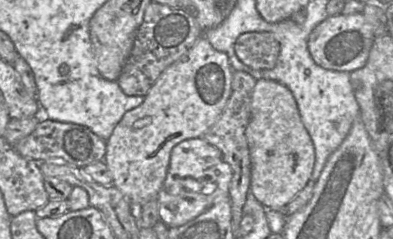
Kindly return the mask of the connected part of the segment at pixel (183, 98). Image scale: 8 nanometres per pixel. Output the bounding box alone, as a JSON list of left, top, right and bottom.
[104,35,233,206]

